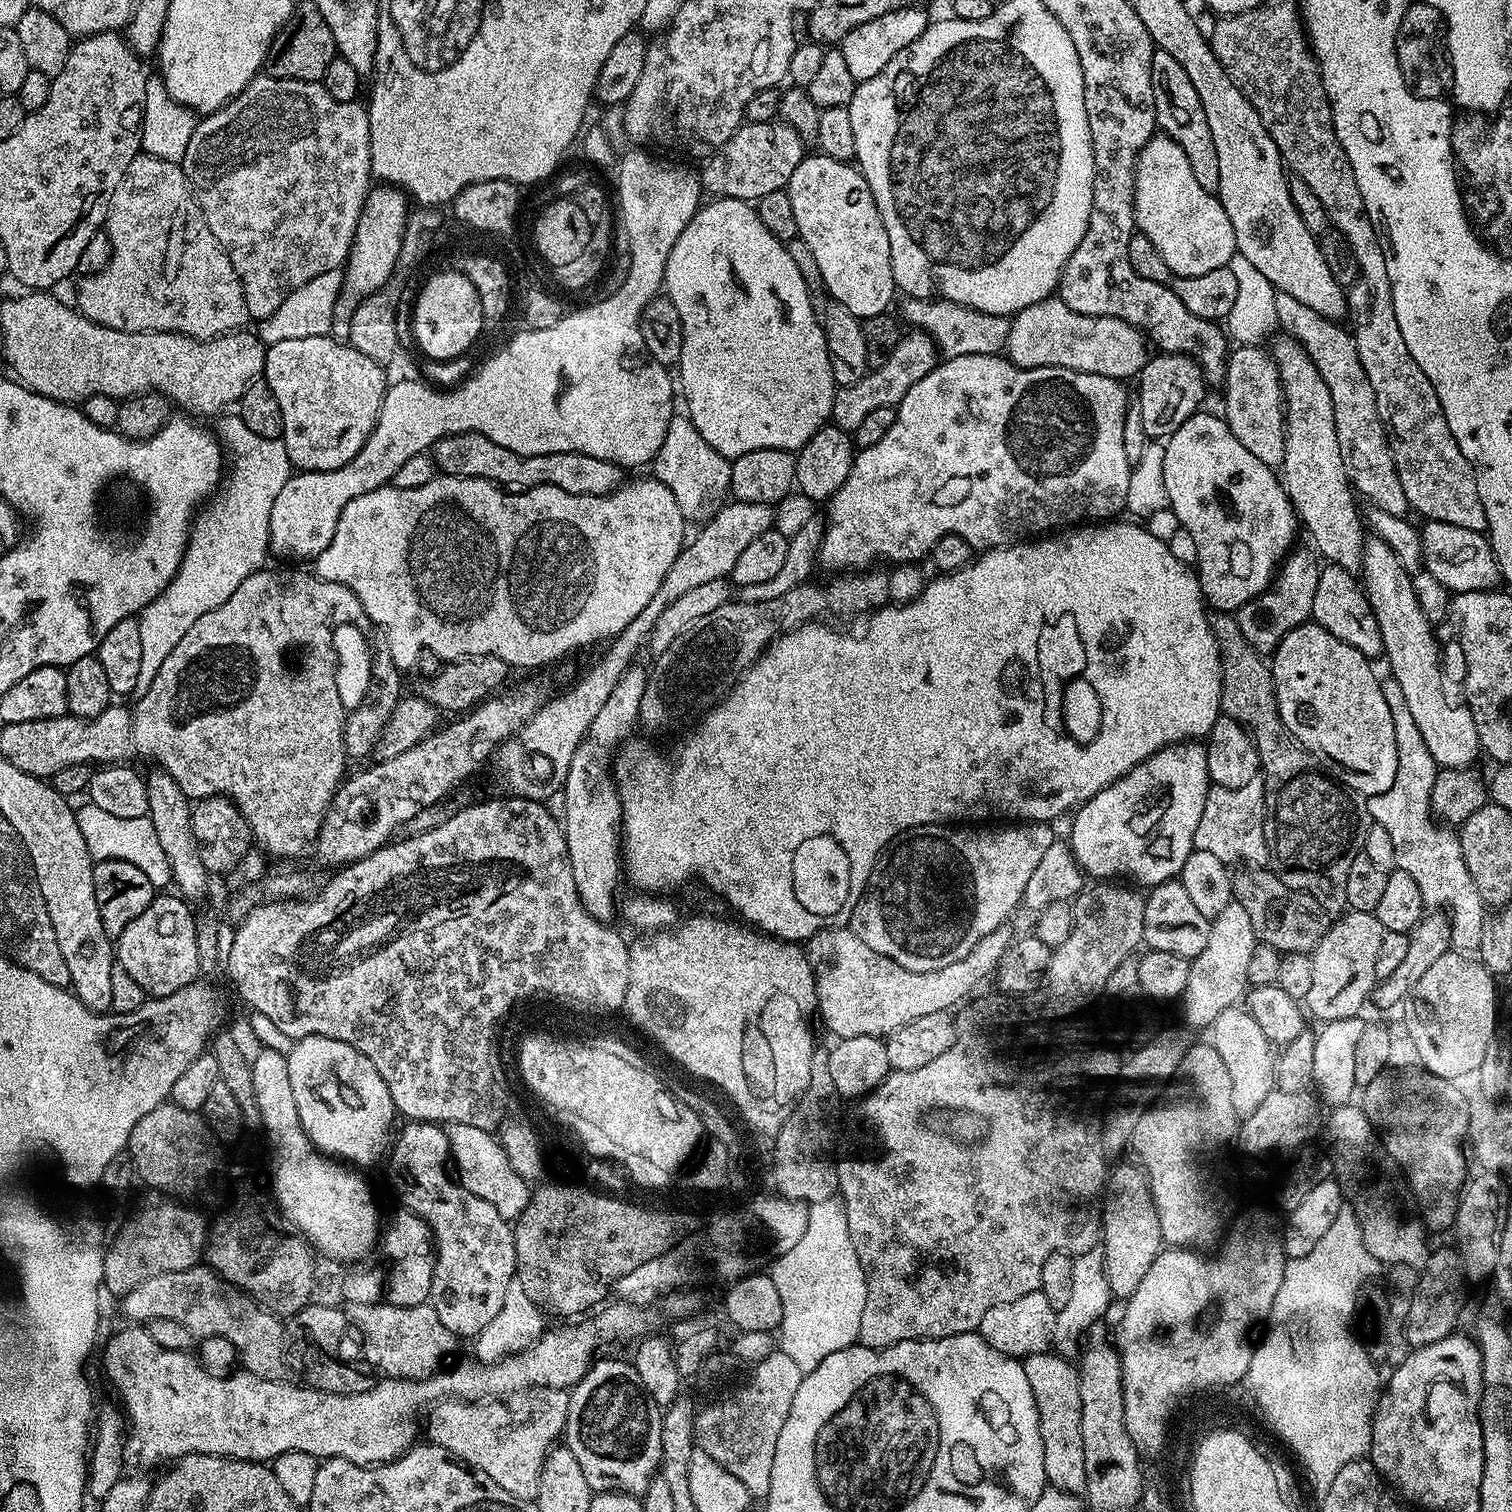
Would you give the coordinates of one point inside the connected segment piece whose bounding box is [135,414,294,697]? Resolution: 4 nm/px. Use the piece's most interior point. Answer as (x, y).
(228, 540)

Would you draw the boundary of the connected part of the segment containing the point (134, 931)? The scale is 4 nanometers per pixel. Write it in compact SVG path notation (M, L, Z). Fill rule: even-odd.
M160 894L153 898L150 906L146 906L146 910L142 910L142 914L138 914L138 918L134 918L134 922L130 922L130 926L126 926L126 930L122 930L122 934L114 940L115 963L122 970L126 970L126 974L130 974L130 978L134 978L134 982L138 982L144 993L152 998L174 994L187 984L197 983L200 976L195 938L196 916L179 895L164 895L168 894Z

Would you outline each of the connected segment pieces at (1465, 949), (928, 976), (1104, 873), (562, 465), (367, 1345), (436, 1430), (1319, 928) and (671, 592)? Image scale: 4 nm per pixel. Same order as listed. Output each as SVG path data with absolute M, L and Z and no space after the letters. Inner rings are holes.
M1385 679L1382 694L1386 694L1390 718L1394 718L1398 774L1394 784L1385 793L1367 797L1368 813L1375 824L1386 826L1386 831L1394 841L1396 868L1410 874L1410 878L1418 882L1418 890L1422 890L1425 905L1432 910L1447 910L1450 913L1452 948L1465 954L1475 953L1482 942L1486 905L1478 894L1478 886L1474 886L1474 880L1470 878L1470 870L1466 870L1466 858L1462 858L1459 835L1451 827L1441 826L1433 817L1430 792L1434 790L1438 765L1430 750L1426 750L1426 742L1422 742L1422 734L1418 734L1418 726L1414 726L1410 710L1406 710L1402 686L1398 686L1394 679Z
M841 926L835 931L821 931L818 938L813 939L810 944L810 959L816 973L818 1017L820 1016L821 1022L833 1032L833 1037L841 1040L859 1036L886 1038L894 1030L906 1026L906 1022L914 1022L914 1018L955 1009L965 999L963 996L979 980L984 980L987 976L989 979L995 973L1002 954L1014 939L1014 933L1010 929L1011 927L1005 926L994 930L994 934L986 934L986 938L982 938L982 942L978 942L978 946L974 946L974 950L966 954L966 958L958 962L950 962L950 966L942 966L942 970L930 970L929 972L906 970L906 966L898 966L898 962L878 954L878 950L870 950L870 946L862 942L862 938L853 934L851 927Z
M1181 742L1158 749L1150 758L1135 764L1120 780L1108 784L1101 792L1094 794L1094 798L1075 809L1071 817L1072 857L1081 872L1100 882L1123 878L1125 881L1137 880L1140 884L1155 886L1177 879L1186 858L1194 851L1194 830L1198 830L1198 818L1202 818L1202 806L1206 806L1209 787L1206 747L1203 743Z
M459 432L453 436L444 436L432 445L430 455L435 460L437 469L445 476L491 480L505 490L558 486L558 490L566 490L566 494L605 496L626 480L625 469L617 464L602 462L602 458L590 458L577 452L523 456L514 454L514 450L506 450L506 446L498 446L498 442L490 442L490 438L477 432Z
M425 1302L418 1306L402 1306L395 1308L393 1304L353 1304L346 1308L346 1320L353 1324L364 1335L364 1356L385 1377L393 1380L425 1380L428 1376L435 1376L441 1371L444 1359L455 1350L458 1337L438 1319L434 1314L431 1303Z
M533 1388L523 1397L524 1400L517 1408L511 1408L511 1403L505 1402L500 1398L489 1398L483 1402L469 1402L466 1400L457 1400L455 1398L449 1398L439 1401L427 1409L426 1415L428 1415L428 1436L429 1441L435 1442L438 1446L450 1453L452 1456L457 1456L462 1463L468 1465L469 1468L473 1468L475 1472L481 1472L486 1474L486 1478L494 1478L494 1482L498 1482L498 1486L502 1486L502 1490L506 1490L509 1494L514 1494L514 1498L522 1498L523 1500L535 1501L538 1490L540 1489L540 1474L542 1472L542 1466L544 1465L544 1459L548 1457L549 1450L563 1437L564 1427L566 1426L566 1418L568 1417L568 1398L569 1393L563 1388Z
M1264 866L1241 867L1232 878L1232 898L1246 909L1250 926L1254 926L1257 941L1274 946L1281 954L1311 953L1322 934L1326 934L1330 923L1329 913L1324 911L1316 899L1310 894L1286 887Z
M741 500L725 503L700 528L701 532L693 540L691 537L681 548L678 558L674 558L674 566L670 566L666 578L662 578L662 586L658 586L658 594L654 594L654 598L650 598L649 604L642 609L643 619L648 622L656 621L662 614L662 610L666 610L670 602L674 602L674 598L686 594L686 590L691 590L693 586L731 577L734 562L738 562L738 554L742 554L742 550L746 550L746 546L750 546L750 542L754 542L758 534L766 534L773 531L773 528L773 505Z

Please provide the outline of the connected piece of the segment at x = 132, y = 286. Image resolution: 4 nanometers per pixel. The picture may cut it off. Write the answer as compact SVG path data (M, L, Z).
M147 154L136 156L134 162L130 162L126 174L122 174L122 182L118 182L114 190L112 203L108 206L106 231L112 247L110 262L106 262L106 270L93 276L81 276L75 281L77 284L74 304L86 319L101 324L103 328L113 328L123 332L180 332L184 336L193 336L195 340L212 340L216 336L227 336L230 332L241 331L247 325L244 323L249 323L250 317L246 310L246 294L242 290L242 282L230 258L218 242L218 238L210 234L210 226L206 226L206 218L200 213L200 208L196 205L196 198L192 194L192 188L188 185L188 179L184 177L183 167L177 161L154 158Z

